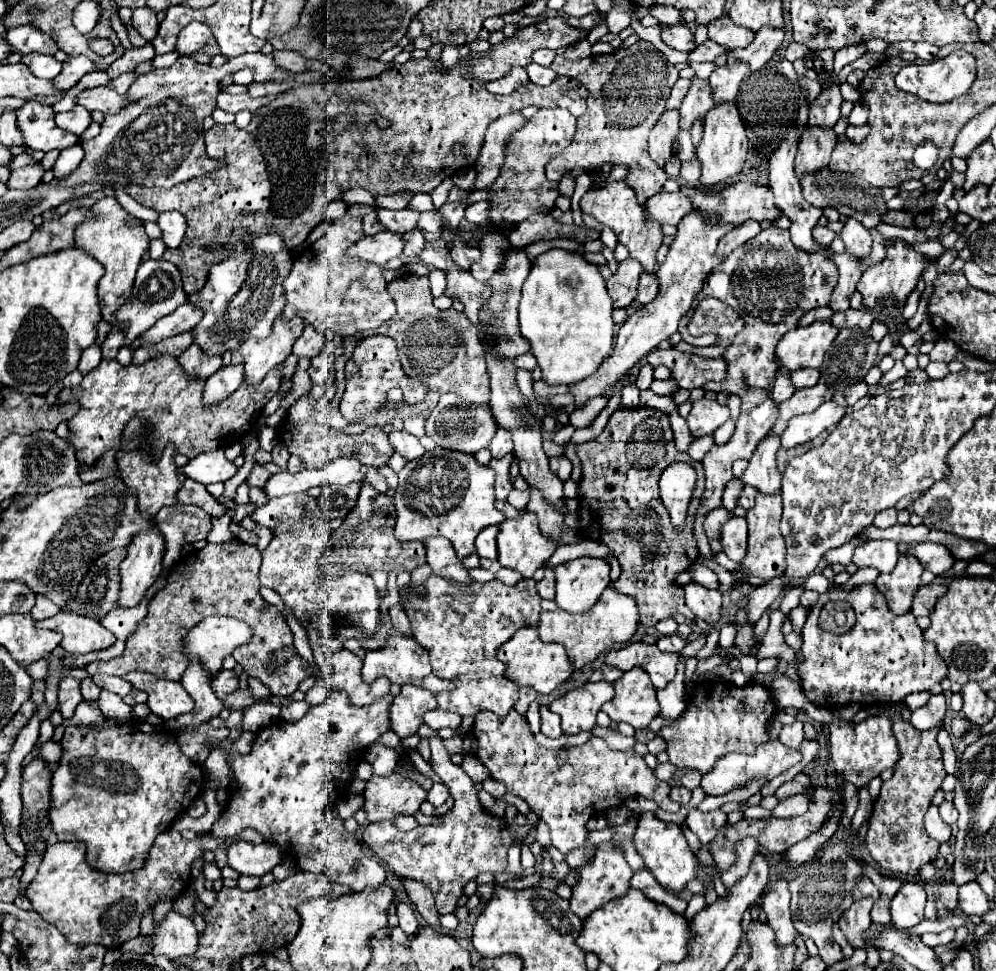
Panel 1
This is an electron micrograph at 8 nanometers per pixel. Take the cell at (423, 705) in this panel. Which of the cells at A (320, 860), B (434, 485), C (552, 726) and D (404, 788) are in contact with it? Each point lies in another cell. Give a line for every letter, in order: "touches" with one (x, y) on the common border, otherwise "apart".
A: touches (388, 714)
B: apart
C: apart
D: apart

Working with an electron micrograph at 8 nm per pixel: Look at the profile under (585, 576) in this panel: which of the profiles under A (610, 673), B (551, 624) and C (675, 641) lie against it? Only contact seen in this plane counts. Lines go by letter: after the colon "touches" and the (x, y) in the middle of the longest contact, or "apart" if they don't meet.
A: apart
B: touches (589, 609)
C: apart

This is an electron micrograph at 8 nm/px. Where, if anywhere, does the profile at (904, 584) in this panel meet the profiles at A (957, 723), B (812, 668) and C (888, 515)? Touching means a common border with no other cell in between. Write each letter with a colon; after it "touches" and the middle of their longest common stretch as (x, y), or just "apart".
A: apart
B: touches (887, 602)
C: apart

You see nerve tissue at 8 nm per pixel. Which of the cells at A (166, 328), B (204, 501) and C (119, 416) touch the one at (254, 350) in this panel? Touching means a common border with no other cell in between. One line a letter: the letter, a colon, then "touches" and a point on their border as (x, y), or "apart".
A: apart
B: apart
C: touches (264, 376)

